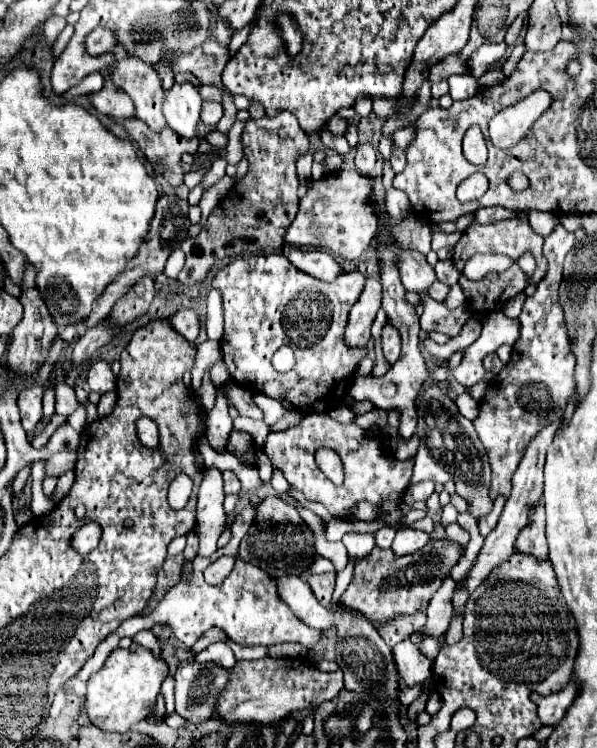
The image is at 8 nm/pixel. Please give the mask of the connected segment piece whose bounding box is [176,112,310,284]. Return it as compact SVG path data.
M280 112L274 118L260 118L260 120L248 120L242 130L242 148L244 158L248 160L248 172L234 182L234 186L228 190L232 194L224 196L218 206L210 212L210 216L200 222L200 232L194 238L188 238L182 242L182 250L186 254L186 264L182 272L178 274L178 282L182 284L200 284L206 280L208 272L216 264L216 260L222 260L226 256L234 256L234 252L260 252L260 250L282 250L284 248L284 236L288 226L292 224L296 210L298 210L298 178L296 178L296 158L300 154L308 152L308 134L300 128L298 120L290 112Z

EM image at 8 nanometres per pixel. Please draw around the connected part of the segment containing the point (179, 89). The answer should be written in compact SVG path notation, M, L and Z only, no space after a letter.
M174 84L170 92L166 92L164 100L164 116L168 126L180 136L192 140L198 136L202 98L192 84Z

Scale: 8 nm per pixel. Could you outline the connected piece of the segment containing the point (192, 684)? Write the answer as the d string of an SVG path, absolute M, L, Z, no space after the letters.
M182 662L174 674L176 680L176 712L190 724L202 724L214 718L216 714L216 704L218 704L218 696L222 694L222 690L228 684L228 676L230 670L216 664L216 662Z

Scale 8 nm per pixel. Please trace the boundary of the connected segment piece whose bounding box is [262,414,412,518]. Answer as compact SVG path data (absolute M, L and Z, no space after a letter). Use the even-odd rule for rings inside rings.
M308 414L296 428L290 428L286 432L270 432L262 446L262 452L270 460L272 468L278 468L284 474L288 484L298 488L306 496L306 500L324 504L334 518L348 516L350 508L360 500L368 500L378 508L386 504L388 510L394 508L400 502L400 496L412 476L412 460L398 462L396 458L388 456L376 432L362 430L356 424L340 424L328 414ZM318 448L340 452L344 466L344 486L328 486L328 478L314 462Z

